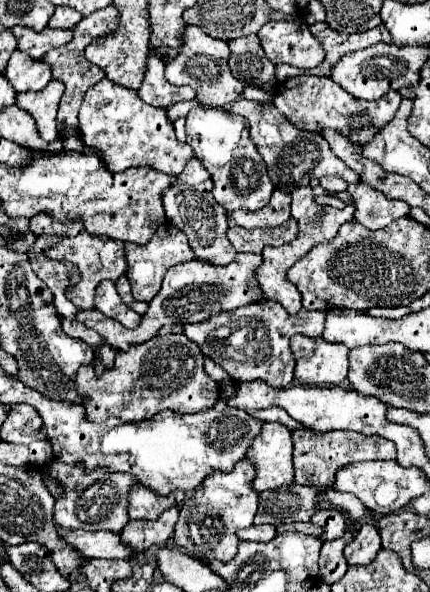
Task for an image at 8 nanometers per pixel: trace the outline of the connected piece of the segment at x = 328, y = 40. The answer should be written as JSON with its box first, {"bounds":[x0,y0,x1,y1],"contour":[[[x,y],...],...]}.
{"bounds":[308,23,392,77],"contour":[[[316,23],[316,25],[310,27],[310,31],[314,33],[314,37],[322,43],[322,49],[326,51],[324,61],[318,67],[308,69],[308,73],[320,75],[320,77],[328,77],[334,69],[334,63],[338,63],[338,59],[342,59],[348,53],[354,53],[358,49],[366,49],[366,47],[378,43],[378,41],[392,43],[390,33],[386,31],[384,25],[380,25],[376,29],[370,29],[366,33],[344,35],[344,33],[338,33],[334,29],[330,29],[326,23]]]}

